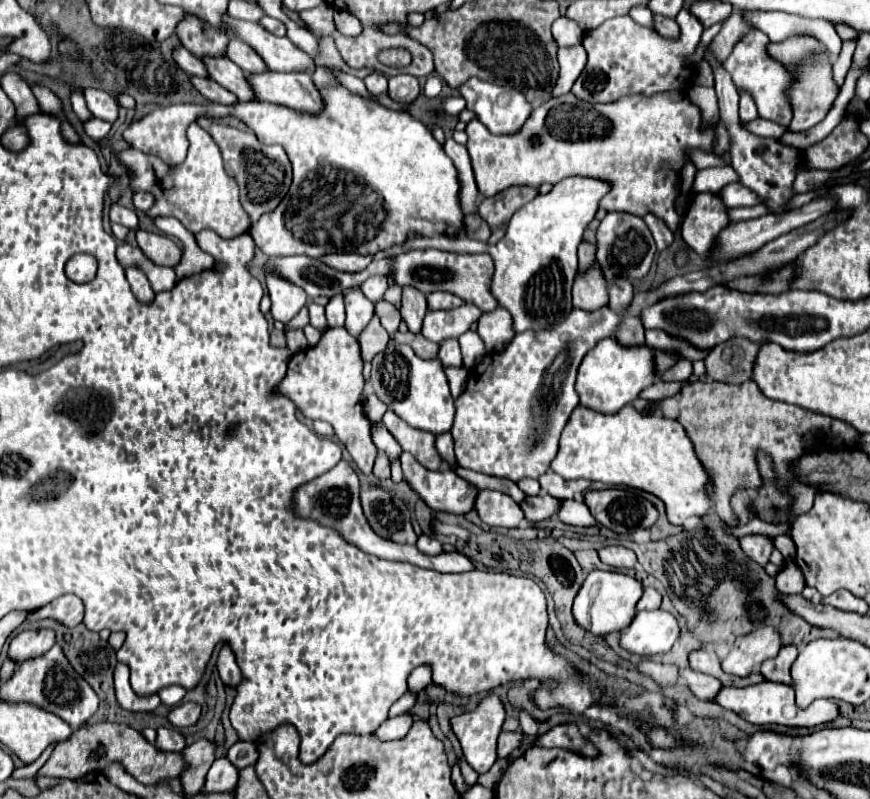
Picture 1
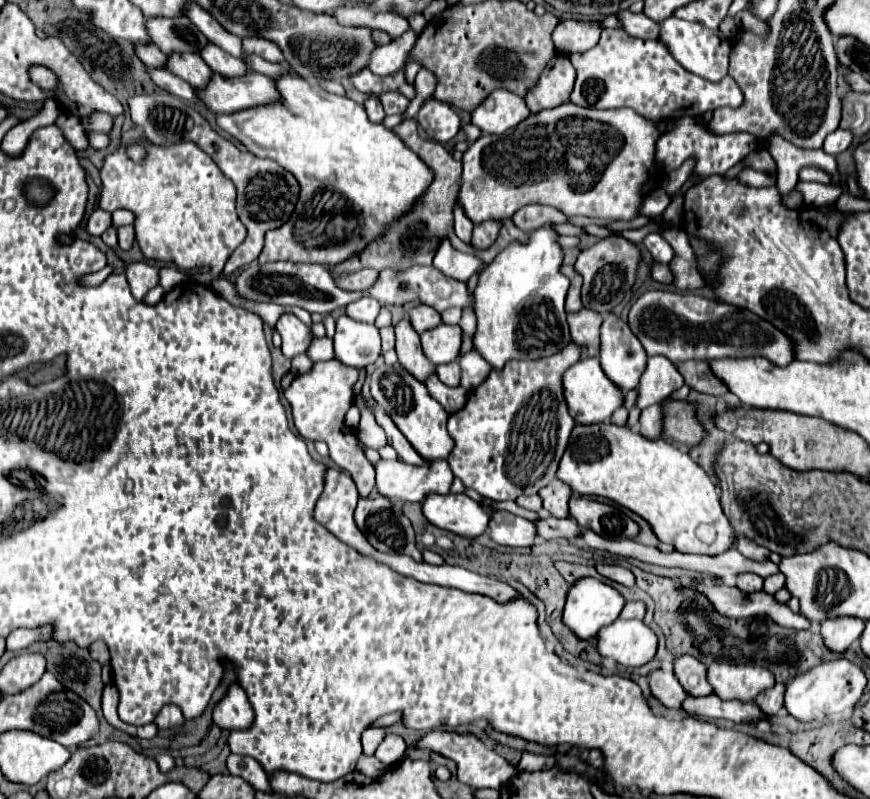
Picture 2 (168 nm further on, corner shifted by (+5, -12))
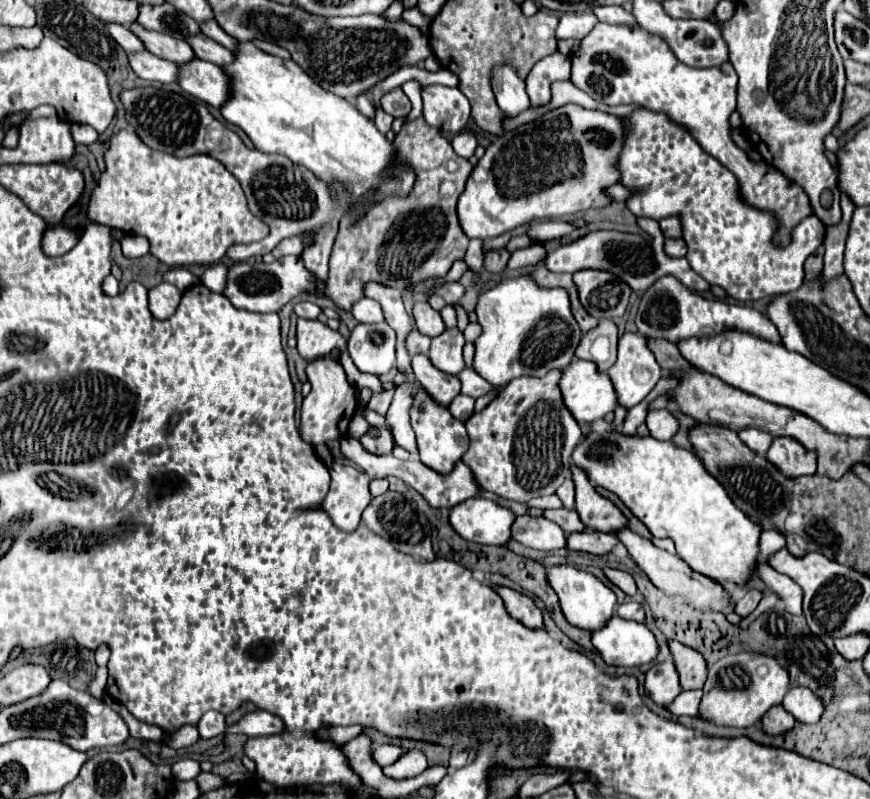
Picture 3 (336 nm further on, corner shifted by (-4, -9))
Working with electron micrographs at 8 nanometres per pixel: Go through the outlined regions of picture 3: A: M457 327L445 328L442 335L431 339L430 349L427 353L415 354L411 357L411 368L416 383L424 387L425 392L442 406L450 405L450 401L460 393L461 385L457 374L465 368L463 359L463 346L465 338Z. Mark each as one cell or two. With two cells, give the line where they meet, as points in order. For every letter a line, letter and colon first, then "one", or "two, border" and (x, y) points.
A: two, border (427, 353), (430, 362), (435, 367), (456, 376)

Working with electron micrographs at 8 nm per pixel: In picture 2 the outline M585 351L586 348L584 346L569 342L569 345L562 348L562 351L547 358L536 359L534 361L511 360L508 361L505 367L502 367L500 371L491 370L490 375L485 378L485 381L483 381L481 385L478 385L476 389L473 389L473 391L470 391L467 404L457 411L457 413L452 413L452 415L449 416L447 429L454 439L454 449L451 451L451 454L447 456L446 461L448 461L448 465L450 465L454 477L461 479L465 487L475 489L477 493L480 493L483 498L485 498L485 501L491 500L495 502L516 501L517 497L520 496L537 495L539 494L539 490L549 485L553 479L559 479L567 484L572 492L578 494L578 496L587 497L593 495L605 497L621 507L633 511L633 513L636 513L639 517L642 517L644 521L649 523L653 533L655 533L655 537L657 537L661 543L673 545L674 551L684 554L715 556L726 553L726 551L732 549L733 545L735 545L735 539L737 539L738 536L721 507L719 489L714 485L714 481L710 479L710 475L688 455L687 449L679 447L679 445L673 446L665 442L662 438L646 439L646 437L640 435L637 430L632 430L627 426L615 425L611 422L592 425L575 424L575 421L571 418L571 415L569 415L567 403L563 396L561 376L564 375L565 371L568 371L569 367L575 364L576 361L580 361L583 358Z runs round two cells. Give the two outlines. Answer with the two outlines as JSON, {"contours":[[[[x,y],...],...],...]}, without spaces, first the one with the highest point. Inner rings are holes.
{"contours":[[[[569,342],[567,347],[562,348],[562,351],[555,353],[544,359],[536,359],[534,361],[516,361],[511,360],[502,367],[500,371],[491,370],[490,375],[485,378],[485,381],[478,385],[476,389],[470,391],[468,395],[467,404],[463,406],[457,413],[452,413],[449,416],[447,423],[447,429],[449,434],[454,439],[454,449],[451,454],[447,456],[448,465],[454,475],[461,479],[463,485],[469,489],[475,489],[477,493],[480,493],[485,501],[491,500],[495,502],[501,501],[516,501],[517,497],[520,496],[533,496],[539,494],[546,485],[549,485],[553,479],[556,479],[559,463],[561,462],[562,455],[564,454],[565,448],[567,448],[572,429],[576,426],[575,421],[569,415],[567,403],[563,396],[563,389],[561,383],[561,376],[564,375],[565,371],[568,371],[569,367],[580,361],[585,355],[586,348],[584,346],[576,345],[575,343]]],[[[614,423],[576,424],[558,466],[556,479],[567,484],[578,496],[598,496],[614,501],[633,511],[649,523],[661,543],[673,545],[674,551],[694,555],[721,555],[735,545],[736,531],[720,504],[720,492],[714,481],[692,457],[687,449],[671,445],[662,438],[646,439],[637,430]]]]}

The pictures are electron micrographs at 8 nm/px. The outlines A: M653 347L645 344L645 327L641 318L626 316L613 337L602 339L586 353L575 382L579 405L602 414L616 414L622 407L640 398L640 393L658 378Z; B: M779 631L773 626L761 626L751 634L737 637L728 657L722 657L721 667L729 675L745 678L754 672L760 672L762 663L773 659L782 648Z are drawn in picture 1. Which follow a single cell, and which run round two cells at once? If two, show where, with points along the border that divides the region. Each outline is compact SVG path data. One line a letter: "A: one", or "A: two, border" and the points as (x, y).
A: two, border (614, 335), (624, 344), (644, 344)
B: one

